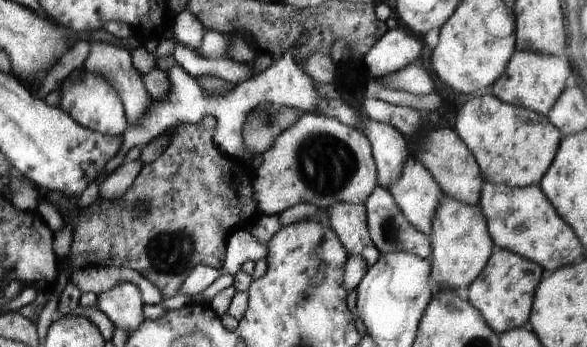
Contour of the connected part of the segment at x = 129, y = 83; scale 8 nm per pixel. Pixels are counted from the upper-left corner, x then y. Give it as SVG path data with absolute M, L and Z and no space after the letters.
M90 40L89 44L90 53L84 61L84 71L103 78L116 91L122 101L129 125L139 122L152 98L143 89L141 74L133 67L131 51L104 41Z

